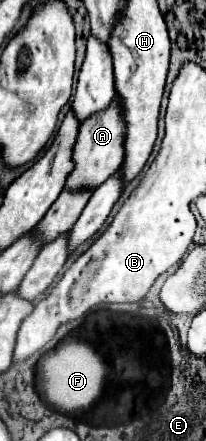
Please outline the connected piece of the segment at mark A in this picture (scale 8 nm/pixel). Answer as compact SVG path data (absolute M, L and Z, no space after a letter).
M114 93L112 103L104 109L88 117L78 133L78 145L74 147L74 171L66 179L66 187L80 189L92 187L96 189L106 181L120 165L124 157L124 143L126 143L126 121L122 117L122 99Z

